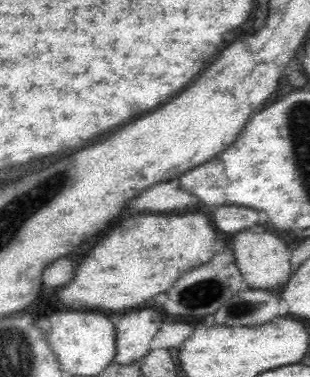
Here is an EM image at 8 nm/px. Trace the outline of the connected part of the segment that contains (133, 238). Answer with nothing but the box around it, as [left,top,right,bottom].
[55,213,218,316]

